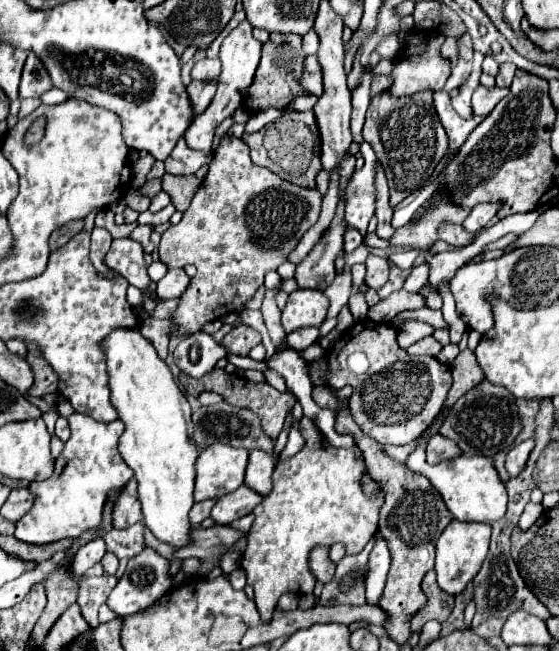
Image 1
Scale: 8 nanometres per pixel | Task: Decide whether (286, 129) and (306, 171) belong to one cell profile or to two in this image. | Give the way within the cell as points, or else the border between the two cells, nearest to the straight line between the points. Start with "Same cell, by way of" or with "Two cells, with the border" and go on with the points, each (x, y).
Same cell, by way of (293, 151)

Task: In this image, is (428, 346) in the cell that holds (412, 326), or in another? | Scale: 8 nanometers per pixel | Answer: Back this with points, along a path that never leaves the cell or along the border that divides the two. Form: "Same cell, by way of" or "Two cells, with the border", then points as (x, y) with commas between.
Two cells, with the border (407, 350), (407, 347), (416, 343), (419, 339), (433, 336)

